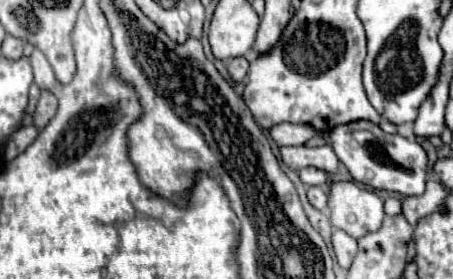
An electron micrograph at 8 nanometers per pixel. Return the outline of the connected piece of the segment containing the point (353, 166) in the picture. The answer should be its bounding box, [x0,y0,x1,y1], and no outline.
[331,122,427,196]

